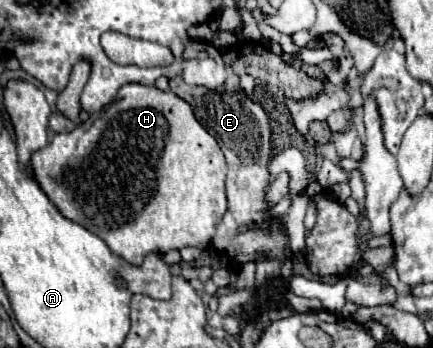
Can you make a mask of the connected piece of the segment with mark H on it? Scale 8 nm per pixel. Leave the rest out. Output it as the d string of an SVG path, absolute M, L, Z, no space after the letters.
M125 84L119 90L117 100L113 104L109 104L107 108L103 108L99 112L99 118L81 136L79 136L79 126L73 132L57 134L45 148L41 148L41 150L37 150L33 154L33 158L29 160L29 170L31 168L33 168L35 182L41 186L41 190L47 194L47 198L57 206L57 210L65 218L89 228L93 234L97 234L101 240L105 240L105 244L111 248L111 252L115 256L123 258L125 262L129 262L133 266L139 266L145 260L145 256L149 256L153 252L165 254L169 250L181 250L181 248L187 248L187 246L195 246L199 250L205 250L207 244L211 242L213 234L215 234L217 222L227 212L227 196L225 196L227 166L225 166L225 156L223 156L217 140L195 120L193 110L191 110L191 106L185 100L177 98L173 92L161 92L155 86Z

